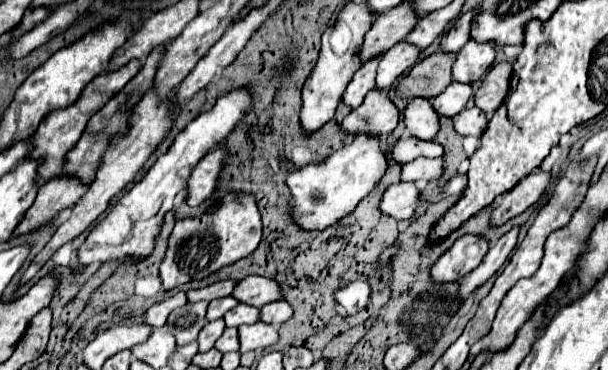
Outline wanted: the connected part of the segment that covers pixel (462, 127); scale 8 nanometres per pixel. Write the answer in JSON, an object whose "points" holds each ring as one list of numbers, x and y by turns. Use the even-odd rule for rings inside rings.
{"points":[[471,107,471,109,463,109,455,119,455,131,461,135,473,135,473,137,481,137,483,131,487,129,487,115,479,109,479,107]]}

